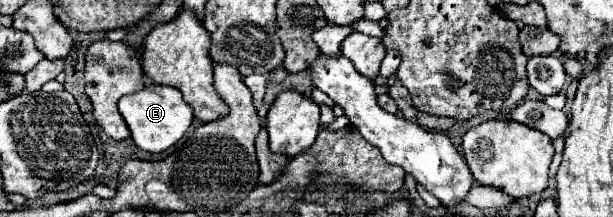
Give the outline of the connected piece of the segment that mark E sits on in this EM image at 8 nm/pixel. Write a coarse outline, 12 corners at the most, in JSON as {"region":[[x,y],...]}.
{"region":[[175,87],[119,99],[135,145],[161,153],[193,123]]}

